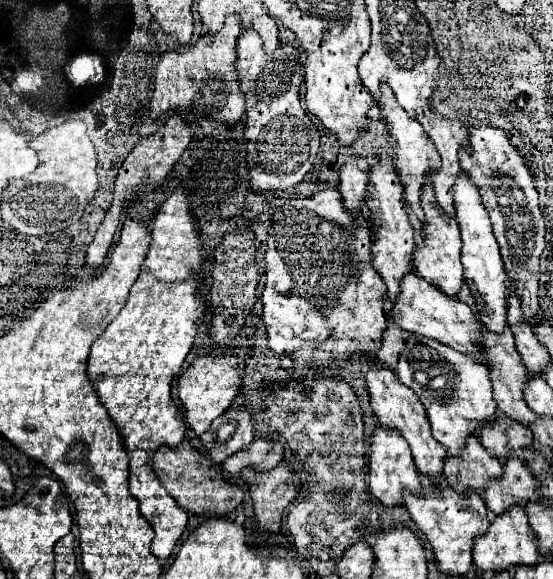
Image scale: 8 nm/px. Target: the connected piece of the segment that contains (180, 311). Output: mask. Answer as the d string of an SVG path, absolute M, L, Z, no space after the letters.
M181 186L171 192L171 196L163 202L159 208L155 220L153 220L153 242L149 248L149 254L141 266L137 282L131 286L129 300L119 312L119 316L107 326L107 330L93 342L91 354L89 354L89 378L95 384L99 392L101 404L109 410L111 420L119 428L125 450L129 454L129 490L139 500L141 514L149 520L149 524L155 530L155 538L151 544L151 552L159 560L167 560L173 552L173 546L181 538L185 526L187 526L187 510L183 510L173 496L163 488L159 478L153 472L153 452L159 446L177 446L185 436L185 422L179 416L179 410L171 398L171 382L179 374L193 340L197 336L197 328L203 322L205 316L205 298L201 292L203 286L203 262L207 260L205 246L199 238L199 228L193 218L191 196L187 196L187 190Z

